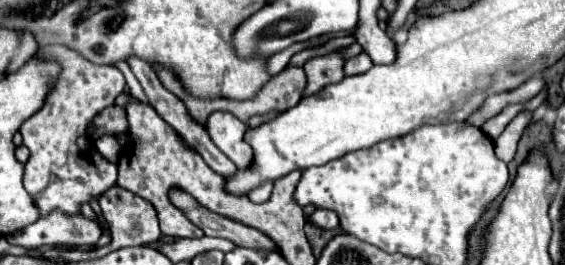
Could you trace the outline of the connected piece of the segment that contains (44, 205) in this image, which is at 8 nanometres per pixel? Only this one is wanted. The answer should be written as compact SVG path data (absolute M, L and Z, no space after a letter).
M43 46L37 50L35 58L57 62L61 72L47 94L43 108L21 124L19 132L23 144L31 150L23 182L41 214L55 208L65 210L67 214L77 214L83 202L97 198L117 182L117 164L99 154L91 140L89 126L101 110L115 104L115 98L125 90L125 78L115 66L91 64L65 46Z

